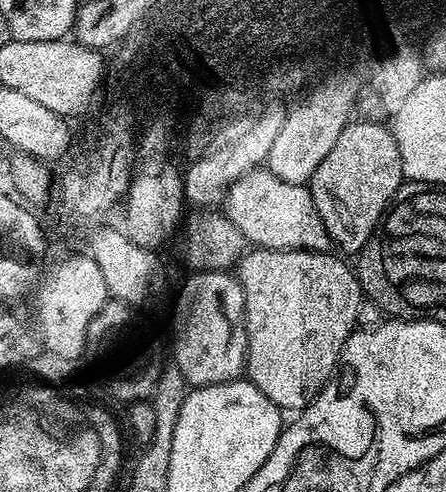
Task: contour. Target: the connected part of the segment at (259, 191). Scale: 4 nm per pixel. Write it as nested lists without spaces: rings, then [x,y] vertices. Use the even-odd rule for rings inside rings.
[[[266,167],[251,169],[232,182],[226,188],[221,209],[252,246],[261,249],[309,249],[313,253],[322,253],[332,248],[331,236],[325,231],[325,223],[321,223],[321,215],[317,213],[310,188],[307,185],[289,183],[273,175]]]

